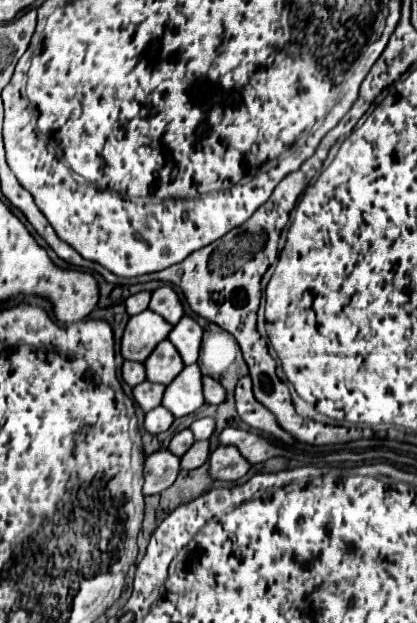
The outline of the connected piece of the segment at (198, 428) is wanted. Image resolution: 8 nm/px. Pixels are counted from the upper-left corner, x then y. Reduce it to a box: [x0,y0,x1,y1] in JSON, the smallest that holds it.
[190,418,216,440]

